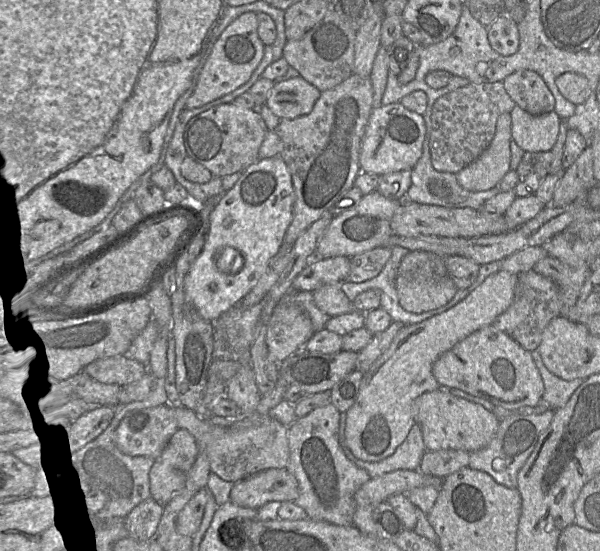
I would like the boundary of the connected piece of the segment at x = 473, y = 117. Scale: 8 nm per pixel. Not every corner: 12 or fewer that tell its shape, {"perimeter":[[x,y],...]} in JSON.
{"perimeter":[[502,81],[469,83],[437,99],[433,167],[456,174],[515,105]]}

